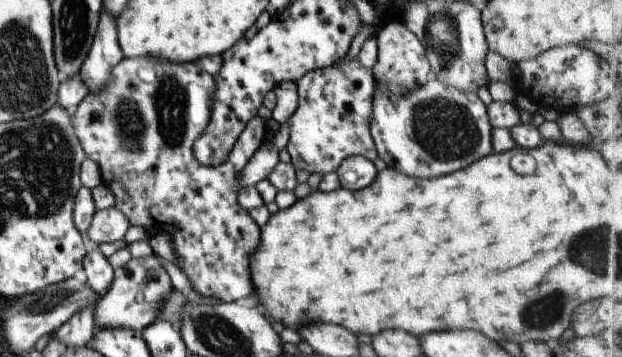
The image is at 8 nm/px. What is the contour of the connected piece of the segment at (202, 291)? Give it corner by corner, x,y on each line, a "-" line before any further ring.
141,56
131,58
120,62
112,68
112,78
110,82
106,84
106,88
102,92
96,92
96,94
87,94
86,98
76,106
76,112
72,115
72,126
74,126
74,134
76,138
80,140
82,148
86,154
86,159
93,160
100,168
100,174
102,174
103,183
112,190
112,194
115,196
114,208
120,210
130,226
142,226
148,232
149,235
153,233
162,232
162,234
168,234
172,238
172,244
176,248
176,260
174,262
180,270
184,271
184,274
190,278
194,290
198,292
199,298
204,301
217,301
220,303
231,303
236,300
242,300
242,298
248,298
254,294
254,286
250,282
250,266
248,266
248,256
252,256
258,246
260,246
260,227
250,214
249,210
243,209
238,204
238,191
240,190
240,184
238,184
238,176
240,172
244,170
244,166
248,164
248,161
254,156
256,150
262,146
264,140
266,140
266,122
257,113
248,124
246,128
239,134
236,144
233,149
230,150
228,158
225,158
224,162
218,164
216,167
204,166
200,164
196,158
194,158
194,142
197,138
200,138
200,134
206,130
206,126
210,124
212,118
212,96
214,96
214,90
216,90
216,84
214,84
214,78
211,74
208,74
204,69
199,67
196,63
186,64
172,64
172,62
164,62
160,58
154,58
154,56

